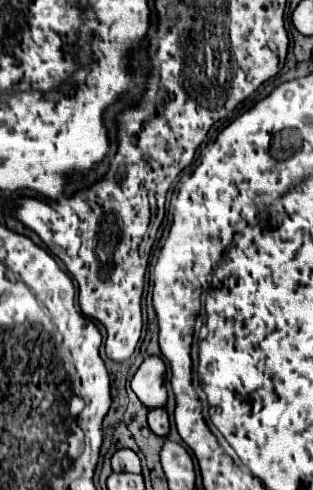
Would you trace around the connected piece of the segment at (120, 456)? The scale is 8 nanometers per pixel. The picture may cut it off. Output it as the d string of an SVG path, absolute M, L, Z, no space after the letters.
M119 449L111 459L111 467L115 473L141 473L141 459L131 449Z

